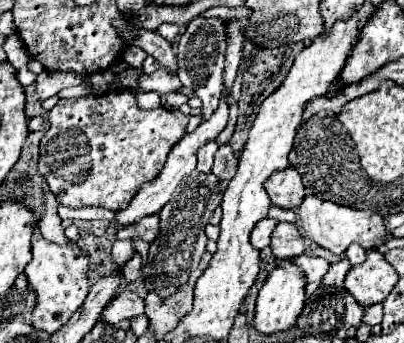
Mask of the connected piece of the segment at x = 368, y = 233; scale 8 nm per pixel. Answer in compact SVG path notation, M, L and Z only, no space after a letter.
M308 194L304 198L304 202L298 208L302 226L304 226L304 234L316 242L318 246L334 252L334 254L342 254L350 244L360 244L364 250L374 250L378 246L382 246L386 242L388 230L386 230L386 222L372 210L356 210L356 208L346 208L340 204L334 204L330 200L322 200L316 198L312 194Z

